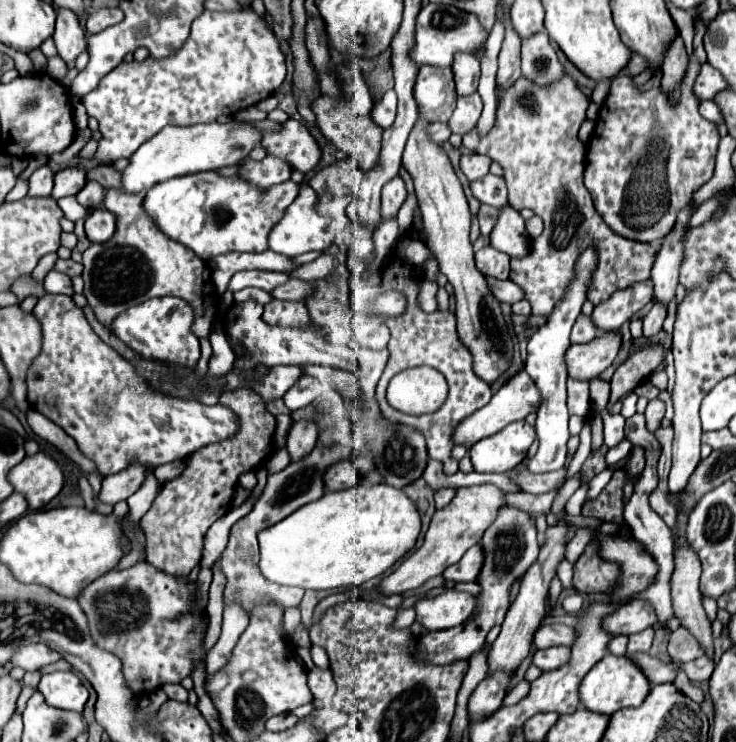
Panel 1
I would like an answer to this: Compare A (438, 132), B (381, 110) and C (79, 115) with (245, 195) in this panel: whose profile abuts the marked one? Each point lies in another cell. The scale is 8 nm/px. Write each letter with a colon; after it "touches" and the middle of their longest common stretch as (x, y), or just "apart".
A: apart
B: apart
C: apart

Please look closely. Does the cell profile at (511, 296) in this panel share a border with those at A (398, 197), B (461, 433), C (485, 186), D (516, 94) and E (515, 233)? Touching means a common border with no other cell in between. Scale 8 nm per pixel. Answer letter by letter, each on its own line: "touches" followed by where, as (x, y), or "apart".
A: apart
B: apart
C: apart
D: touches (518, 286)
E: apart

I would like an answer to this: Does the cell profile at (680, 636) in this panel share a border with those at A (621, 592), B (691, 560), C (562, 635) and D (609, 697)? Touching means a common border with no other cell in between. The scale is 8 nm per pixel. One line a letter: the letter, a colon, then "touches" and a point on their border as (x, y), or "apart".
A: apart
B: touches (695, 637)
C: apart
D: apart

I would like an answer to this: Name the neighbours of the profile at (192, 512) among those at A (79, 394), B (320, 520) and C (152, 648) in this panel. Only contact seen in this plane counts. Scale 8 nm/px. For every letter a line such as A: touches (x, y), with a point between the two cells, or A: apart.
A: touches (223, 438)
B: apart
C: touches (164, 572)

